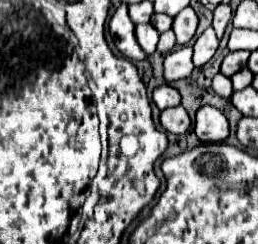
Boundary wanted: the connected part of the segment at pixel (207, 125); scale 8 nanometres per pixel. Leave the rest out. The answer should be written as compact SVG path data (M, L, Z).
M202 107L196 113L196 135L202 143L222 143L230 135L228 119L214 107Z

